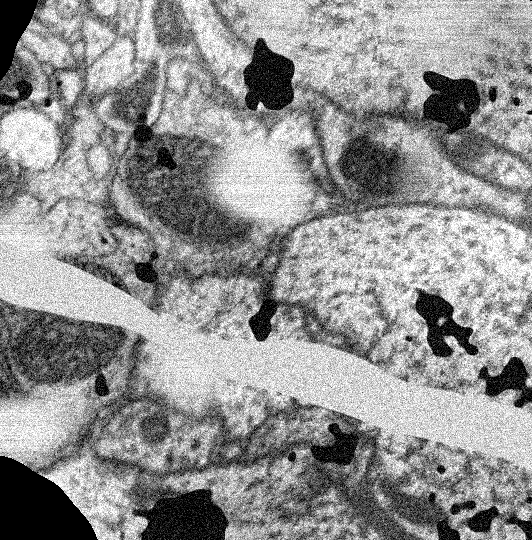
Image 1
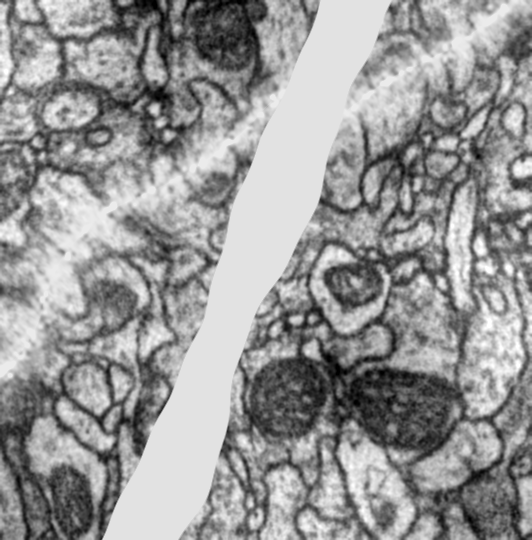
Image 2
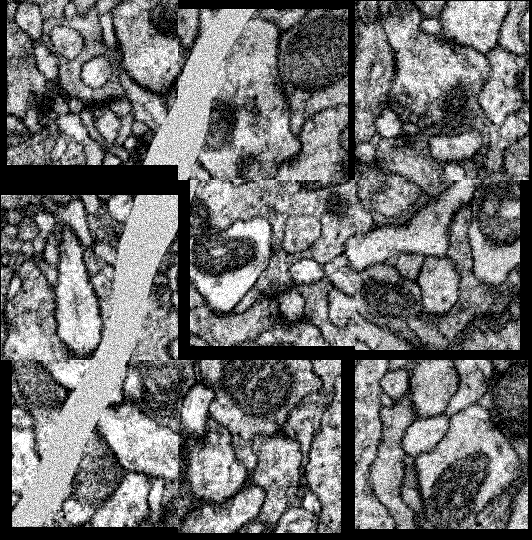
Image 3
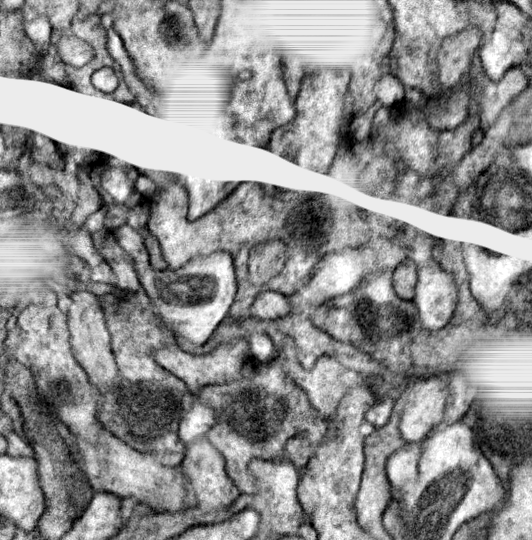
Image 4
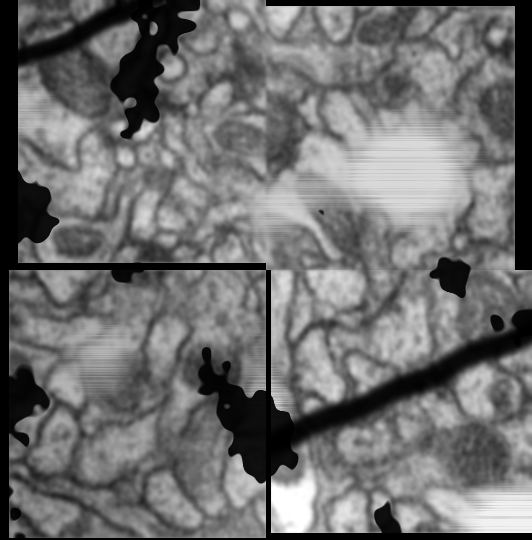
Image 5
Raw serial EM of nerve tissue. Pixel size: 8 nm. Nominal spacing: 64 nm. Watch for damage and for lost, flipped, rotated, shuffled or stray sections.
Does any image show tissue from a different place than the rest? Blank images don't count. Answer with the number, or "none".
1

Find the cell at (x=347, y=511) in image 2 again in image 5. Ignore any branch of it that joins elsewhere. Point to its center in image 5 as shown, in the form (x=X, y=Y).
(x=53, y=454)

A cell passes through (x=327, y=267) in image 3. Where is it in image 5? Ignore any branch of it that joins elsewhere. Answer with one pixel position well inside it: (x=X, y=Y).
(x=424, y=21)

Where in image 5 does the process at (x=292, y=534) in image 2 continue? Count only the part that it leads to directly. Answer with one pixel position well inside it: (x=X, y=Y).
(x=488, y=220)

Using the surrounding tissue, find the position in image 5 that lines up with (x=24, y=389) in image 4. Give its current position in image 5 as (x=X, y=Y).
(x=243, y=369)

